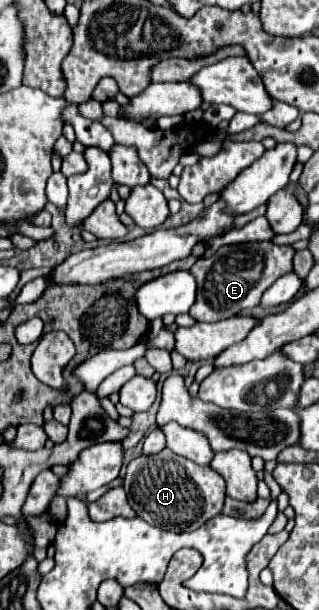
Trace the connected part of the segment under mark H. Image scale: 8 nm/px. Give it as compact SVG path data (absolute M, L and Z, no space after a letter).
M170 449L156 455L140 455L126 467L124 489L130 507L140 519L166 531L194 531L206 521L222 513L226 499L224 479L210 467L192 463L190 459L174 455Z

